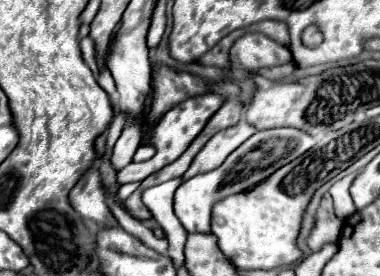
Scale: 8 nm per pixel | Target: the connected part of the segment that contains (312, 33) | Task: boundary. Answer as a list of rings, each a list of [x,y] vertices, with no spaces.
[[[310,24],[310,26],[304,30],[302,42],[304,42],[304,46],[318,46],[318,44],[322,42],[322,34],[320,34],[320,30],[318,30],[314,24]]]

